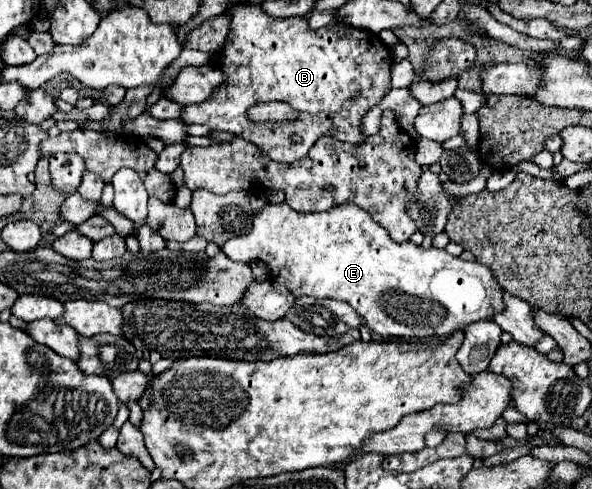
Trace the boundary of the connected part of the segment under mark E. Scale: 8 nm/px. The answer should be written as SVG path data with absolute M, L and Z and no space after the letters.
M287 203L267 205L263 211L255 213L253 229L247 235L229 239L221 251L231 261L267 263L273 281L289 287L289 291L297 297L313 295L317 299L339 299L349 303L365 319L365 325L383 337L449 337L469 323L493 319L495 313L503 311L503 287L489 267L477 261L453 257L445 249L423 249L413 241L397 243L371 219L365 209L353 203L337 205L323 213L297 213Z

